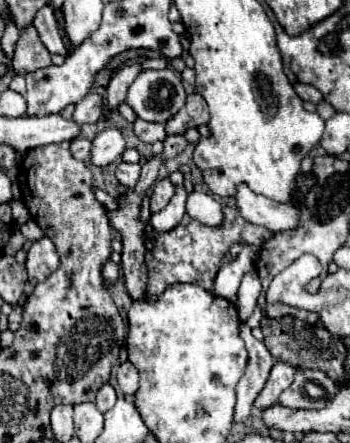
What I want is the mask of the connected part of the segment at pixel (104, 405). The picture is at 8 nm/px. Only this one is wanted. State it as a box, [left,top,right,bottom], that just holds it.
[95,383,117,413]

